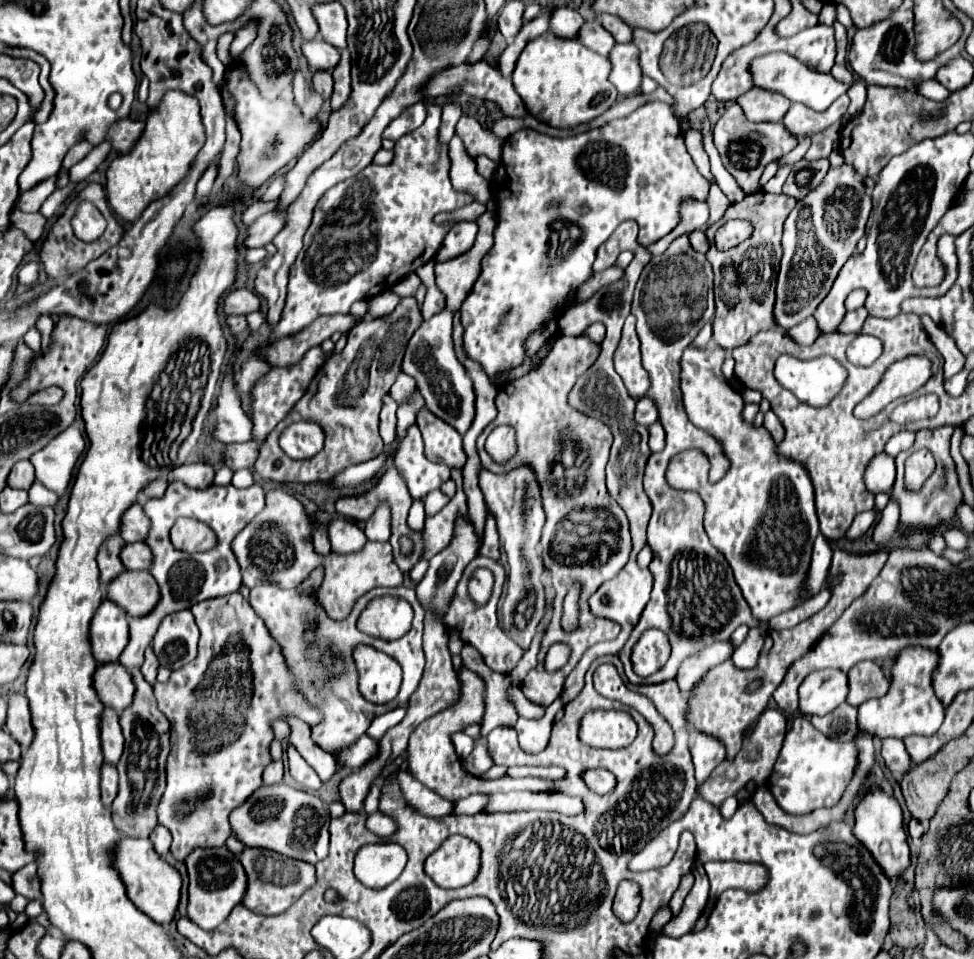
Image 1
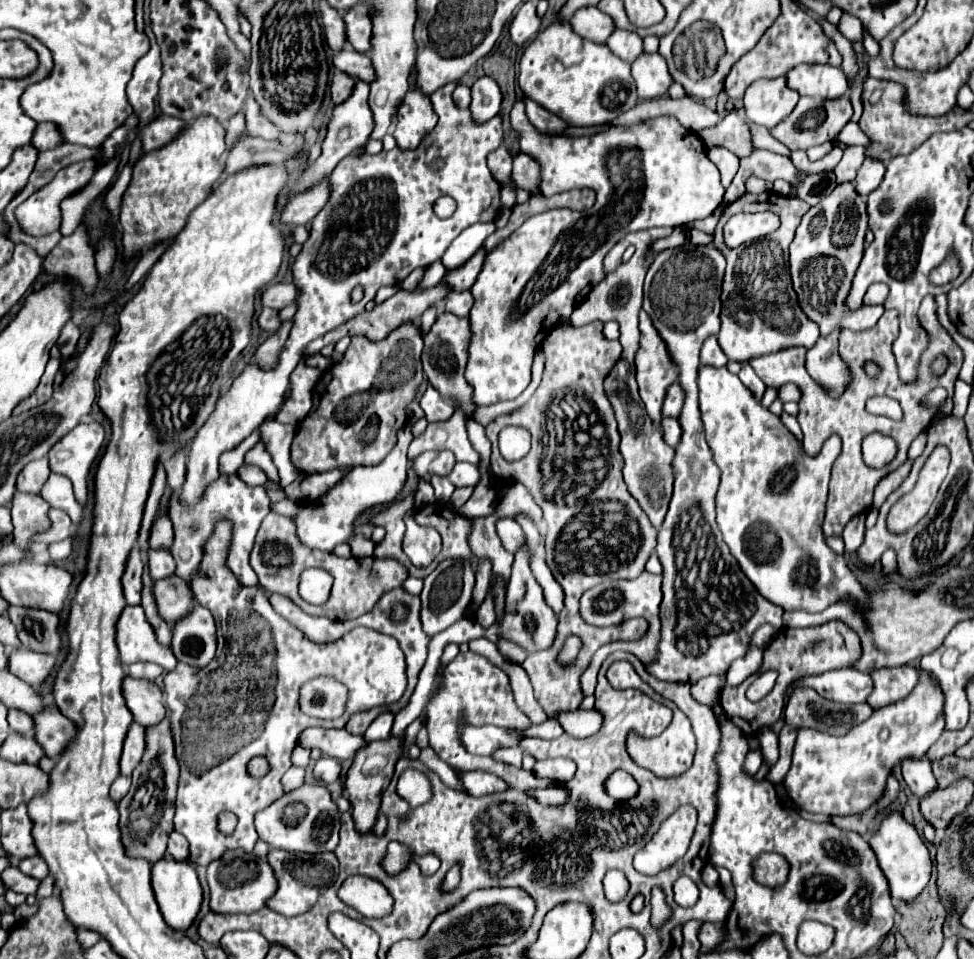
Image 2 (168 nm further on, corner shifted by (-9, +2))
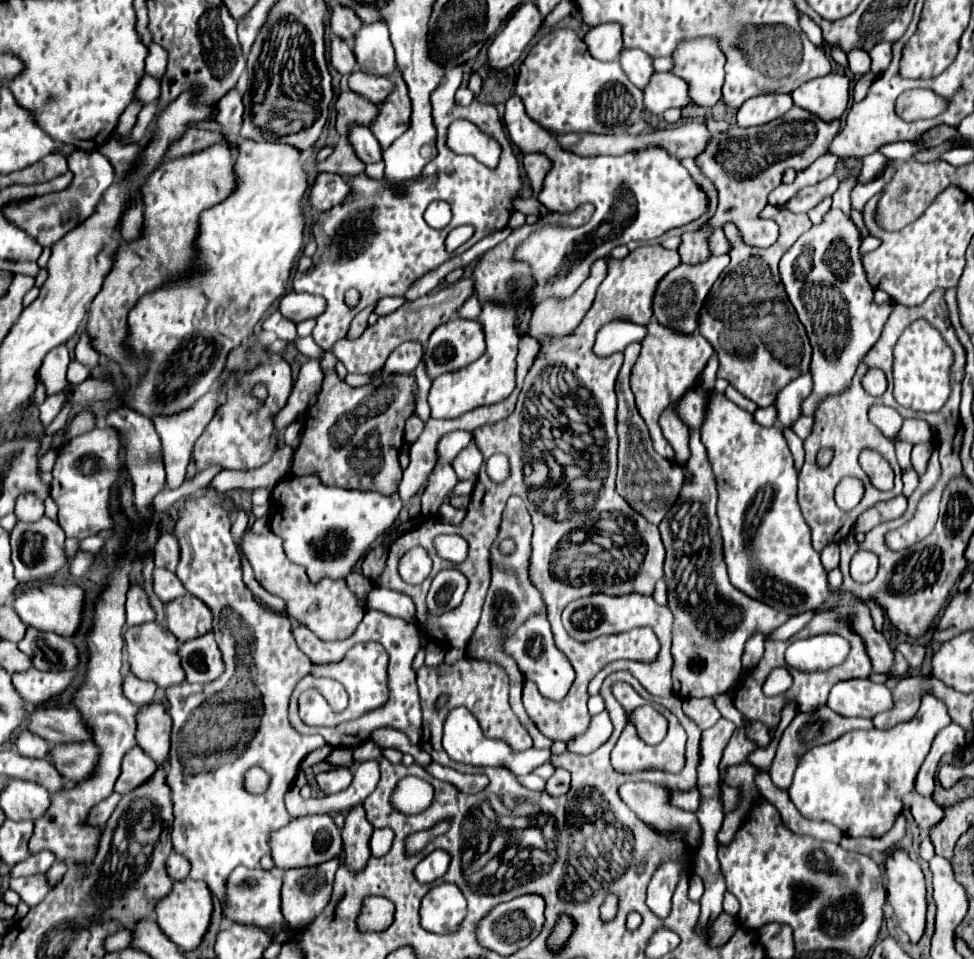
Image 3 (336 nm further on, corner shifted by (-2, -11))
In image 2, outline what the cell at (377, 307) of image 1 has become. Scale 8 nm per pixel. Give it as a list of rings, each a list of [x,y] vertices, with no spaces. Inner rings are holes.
[[[437,260],[437,262],[433,262],[427,270],[425,270],[425,274],[423,274],[423,280],[419,282],[419,290],[425,290],[427,286],[435,286],[435,284],[439,284],[439,280],[443,278],[443,274],[445,274],[445,266]]]

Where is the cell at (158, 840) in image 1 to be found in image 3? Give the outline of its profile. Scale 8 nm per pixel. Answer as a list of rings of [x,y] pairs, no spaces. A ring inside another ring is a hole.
[[[172,853],[172,855],[170,855],[166,867],[168,867],[168,875],[170,875],[172,881],[182,881],[182,879],[186,879],[188,873],[190,873],[190,863],[188,863],[188,859],[182,857],[182,855],[178,855],[178,853]]]

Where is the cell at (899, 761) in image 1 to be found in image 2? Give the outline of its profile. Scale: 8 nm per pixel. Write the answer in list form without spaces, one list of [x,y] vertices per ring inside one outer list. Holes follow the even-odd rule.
[[[905,758],[905,762],[901,762],[901,772],[911,792],[917,794],[919,798],[927,796],[931,790],[937,788],[935,776],[931,772],[931,762],[927,762],[925,758],[917,758],[917,760]]]

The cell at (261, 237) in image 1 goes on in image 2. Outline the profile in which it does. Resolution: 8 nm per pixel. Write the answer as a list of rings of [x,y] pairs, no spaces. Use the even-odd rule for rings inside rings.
[[[329,180],[321,182],[319,186],[313,186],[307,192],[293,196],[281,210],[279,222],[283,226],[303,226],[319,214],[319,210],[325,206],[327,200],[329,200]]]

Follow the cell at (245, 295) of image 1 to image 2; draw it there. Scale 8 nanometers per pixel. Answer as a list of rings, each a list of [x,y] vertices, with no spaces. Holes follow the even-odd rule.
[[[271,284],[265,290],[261,290],[261,304],[273,310],[281,310],[293,304],[295,296],[297,296],[297,290],[293,284]]]

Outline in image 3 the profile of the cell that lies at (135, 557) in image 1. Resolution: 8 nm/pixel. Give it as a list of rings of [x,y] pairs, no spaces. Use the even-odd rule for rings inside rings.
[[[154,569],[154,593],[166,605],[166,603],[186,595],[186,589],[182,589],[182,583],[174,573],[170,573],[166,569]]]

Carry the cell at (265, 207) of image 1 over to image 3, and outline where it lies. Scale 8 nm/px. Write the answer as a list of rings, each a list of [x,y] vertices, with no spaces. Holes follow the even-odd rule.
[[[354,127],[350,131],[350,143],[356,149],[356,155],[362,163],[378,163],[382,161],[382,147],[378,139],[374,139],[372,131],[368,127]]]

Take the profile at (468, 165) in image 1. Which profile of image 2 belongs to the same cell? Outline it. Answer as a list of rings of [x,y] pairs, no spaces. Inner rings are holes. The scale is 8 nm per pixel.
[[[489,76],[479,78],[473,86],[471,86],[471,114],[473,114],[473,122],[477,122],[477,126],[481,122],[487,122],[489,118],[493,118],[499,112],[499,104],[501,104],[501,90],[497,86],[495,80],[491,80]]]

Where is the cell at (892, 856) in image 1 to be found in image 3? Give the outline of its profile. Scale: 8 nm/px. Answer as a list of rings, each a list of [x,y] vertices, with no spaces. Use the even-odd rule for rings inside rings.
[[[898,849],[896,853],[888,855],[886,861],[886,875],[888,875],[888,901],[894,909],[894,915],[898,917],[900,929],[910,937],[910,943],[918,943],[926,929],[926,883],[924,873],[916,861],[908,857],[904,849]]]

